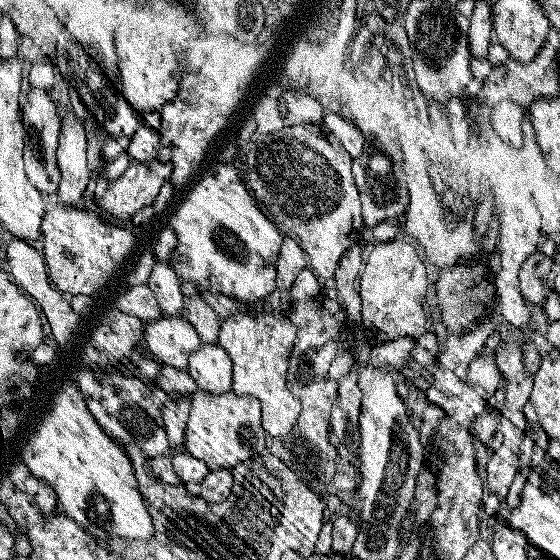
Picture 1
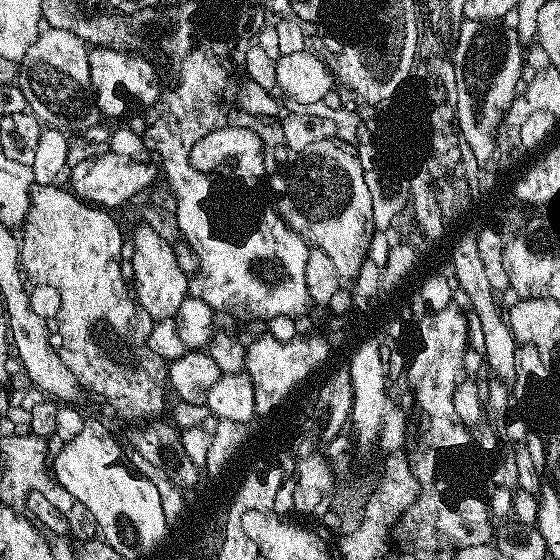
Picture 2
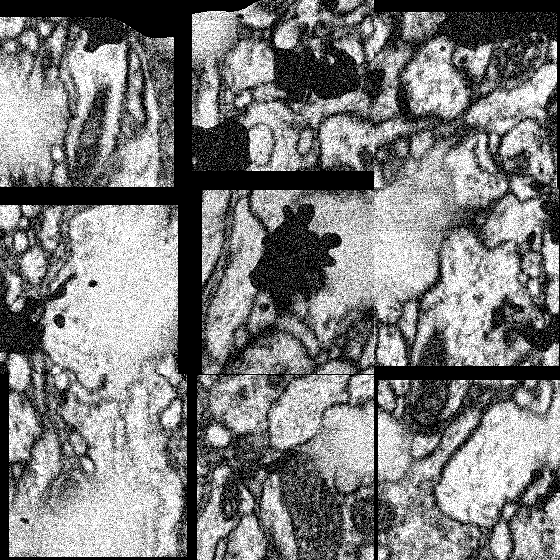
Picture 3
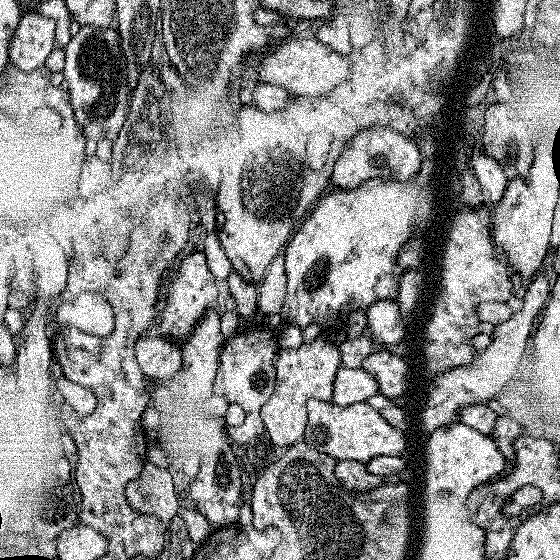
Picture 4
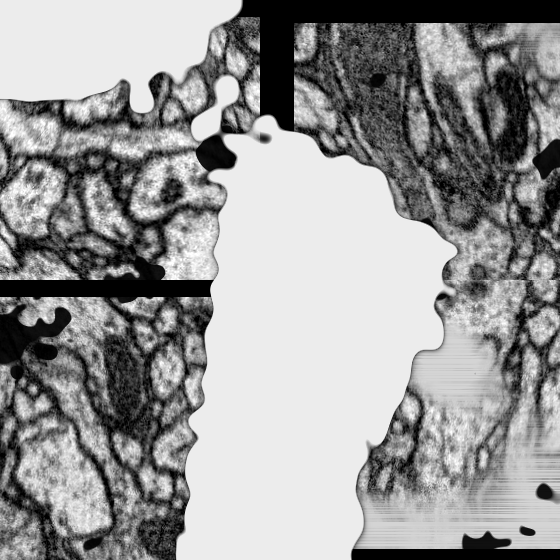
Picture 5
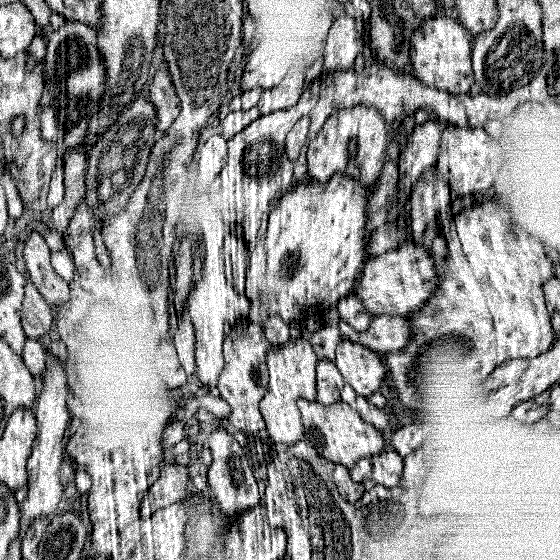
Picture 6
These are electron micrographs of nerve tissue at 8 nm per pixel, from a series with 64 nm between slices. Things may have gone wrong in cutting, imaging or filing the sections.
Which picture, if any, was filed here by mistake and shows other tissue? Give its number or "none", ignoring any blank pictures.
none

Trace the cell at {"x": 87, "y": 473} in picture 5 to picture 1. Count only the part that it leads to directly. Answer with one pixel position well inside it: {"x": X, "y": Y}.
{"x": 89, "y": 470}

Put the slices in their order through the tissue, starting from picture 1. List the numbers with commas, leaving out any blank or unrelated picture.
1, 2, 4, 6, 5, 3

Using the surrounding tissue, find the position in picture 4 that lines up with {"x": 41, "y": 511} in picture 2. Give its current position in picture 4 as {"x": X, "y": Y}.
{"x": 520, "y": 504}

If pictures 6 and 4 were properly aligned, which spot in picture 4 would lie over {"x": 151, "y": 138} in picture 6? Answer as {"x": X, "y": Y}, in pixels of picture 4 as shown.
{"x": 169, "y": 143}

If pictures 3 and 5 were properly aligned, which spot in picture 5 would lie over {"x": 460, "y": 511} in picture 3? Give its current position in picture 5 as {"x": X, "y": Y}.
{"x": 85, "y": 517}

